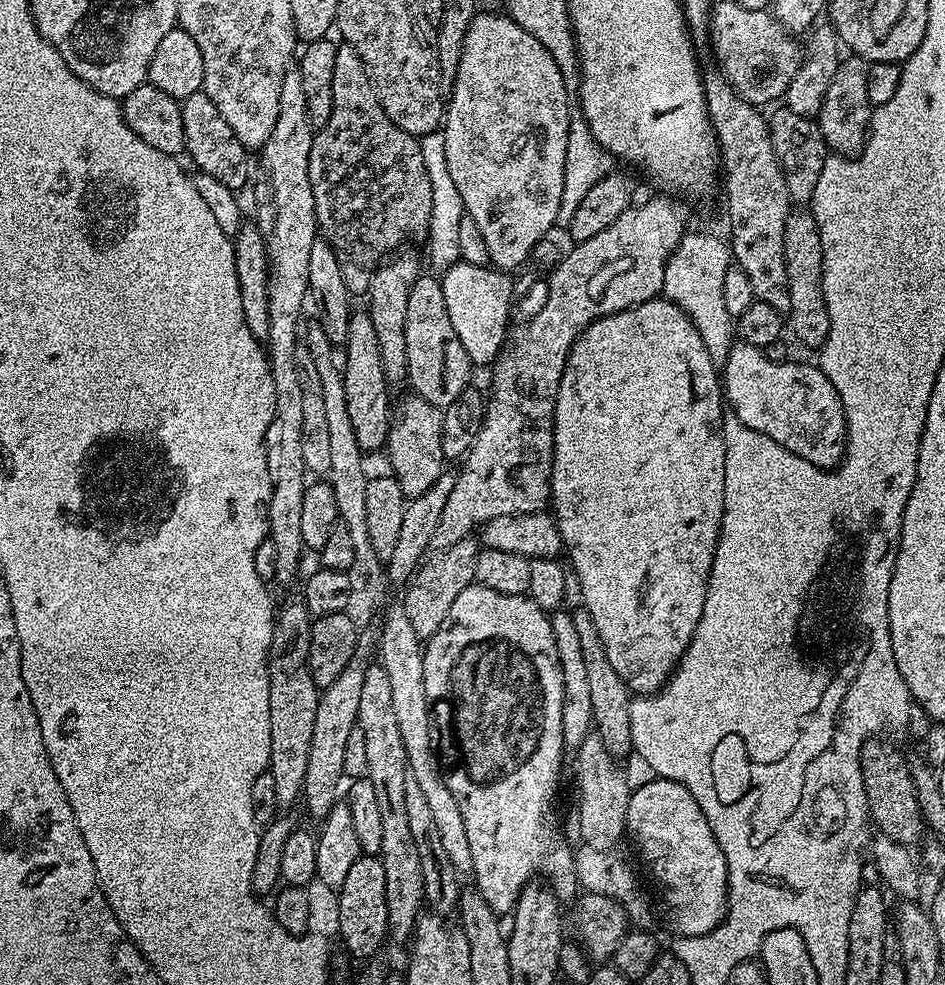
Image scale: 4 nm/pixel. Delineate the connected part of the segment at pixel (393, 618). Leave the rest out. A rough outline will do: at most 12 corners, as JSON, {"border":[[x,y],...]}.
{"border":[[401,609],[378,636],[408,773],[457,874],[474,857],[434,747],[421,637]]}

